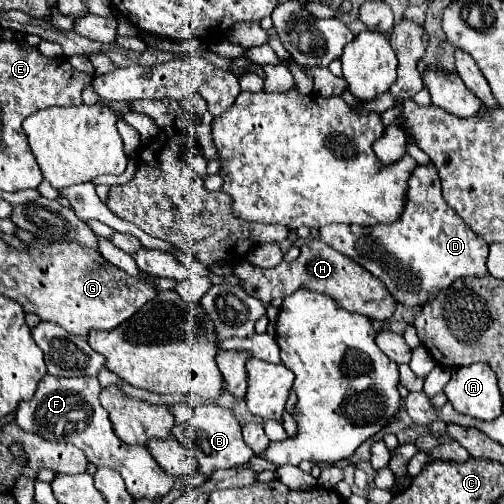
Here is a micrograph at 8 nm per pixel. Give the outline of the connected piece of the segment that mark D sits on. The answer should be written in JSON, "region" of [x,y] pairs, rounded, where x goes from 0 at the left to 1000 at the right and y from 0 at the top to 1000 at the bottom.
{"region":[[[859,325],[819,337],[808,373],[808,409],[788,440],[748,448],[649,444],[633,452],[633,472],[760,556],[776,587],[804,607],[839,607],[875,571],[891,571],[915,548],[966,544],[970,484],[931,456],[907,421],[887,409]]]}

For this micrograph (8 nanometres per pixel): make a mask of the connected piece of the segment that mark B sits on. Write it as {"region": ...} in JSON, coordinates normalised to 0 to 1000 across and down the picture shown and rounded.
{"region":[[[431,802],[391,806],[387,817],[383,817],[383,829],[371,841],[343,845],[339,857],[355,877],[363,877],[379,893],[379,901],[395,917],[395,937],[407,940],[411,948],[427,933],[486,921],[502,905],[502,893],[486,881],[486,873],[478,865],[478,841],[466,829],[466,821],[454,810],[442,810],[442,806],[431,806]]]}

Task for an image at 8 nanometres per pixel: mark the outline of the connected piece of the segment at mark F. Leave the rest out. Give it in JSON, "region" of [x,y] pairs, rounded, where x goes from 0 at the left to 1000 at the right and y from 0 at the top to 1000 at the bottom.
{"region":[[[89,746],[77,758],[77,770],[58,798],[42,798],[30,817],[30,837],[54,853],[85,865],[101,877],[141,877],[157,893],[169,897],[173,913],[188,925],[216,925],[232,933],[260,984],[280,984],[308,992],[312,984],[327,984],[343,960],[347,948],[335,944],[319,925],[304,913],[296,893],[280,881],[248,881],[232,869],[232,861],[220,849],[216,825],[208,810],[196,802],[196,778],[200,766],[188,746],[161,746],[161,750],[105,750]]]}

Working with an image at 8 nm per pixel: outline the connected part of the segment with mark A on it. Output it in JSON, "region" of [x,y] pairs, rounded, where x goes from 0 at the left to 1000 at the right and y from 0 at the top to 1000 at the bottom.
{"region":[[[935,722],[903,730],[879,774],[895,806],[950,833],[994,825],[998,786],[986,766],[986,746],[966,722]]]}

